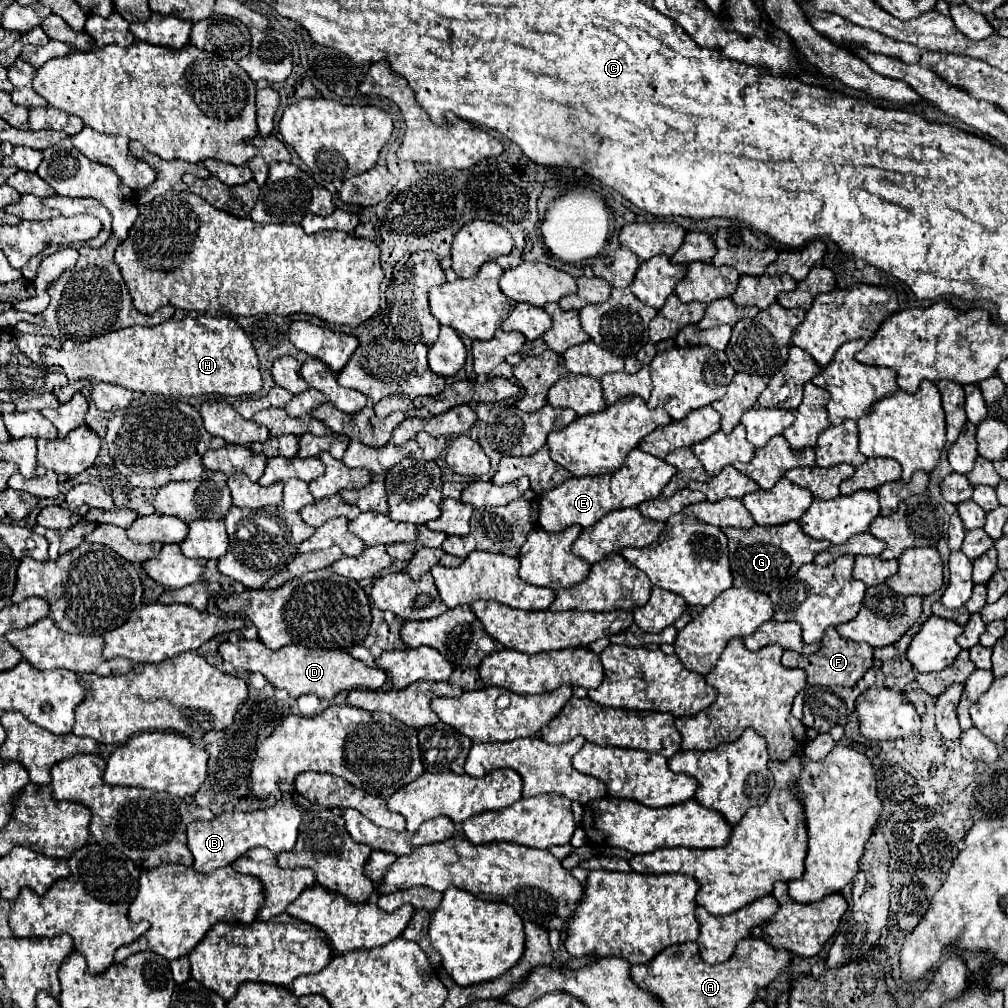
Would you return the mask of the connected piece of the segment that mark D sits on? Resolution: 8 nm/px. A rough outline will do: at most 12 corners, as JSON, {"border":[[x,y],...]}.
{"border":[[222,642],[232,668],[260,672],[292,698],[378,690],[380,668],[340,650]]}

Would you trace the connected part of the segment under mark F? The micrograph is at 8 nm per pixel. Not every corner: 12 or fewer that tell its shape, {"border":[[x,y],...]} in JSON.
{"border":[[824,632],[816,654],[786,650],[786,668],[812,686],[856,686],[874,664],[870,644]]}

